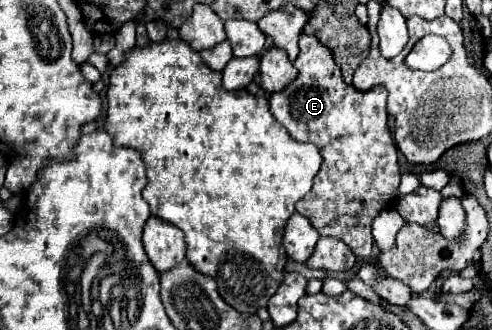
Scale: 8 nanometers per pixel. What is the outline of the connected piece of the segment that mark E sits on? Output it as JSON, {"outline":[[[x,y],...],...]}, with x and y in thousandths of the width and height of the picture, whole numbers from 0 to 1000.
{"outline":[[[612,106],[608,118],[608,167],[596,185],[596,197],[608,209],[608,227],[596,252],[587,252],[567,288],[551,288],[551,342],[555,355],[604,421],[604,427],[628,427],[640,433],[652,458],[657,500],[652,518],[640,536],[636,573],[604,609],[604,645],[624,658],[636,688],[648,700],[648,712],[681,718],[697,736],[705,736],[726,779],[750,779],[758,748],[758,712],[754,712],[754,676],[758,664],[778,639],[799,627],[807,603],[807,573],[815,555],[815,524],[807,500],[807,445],[795,421],[791,379],[787,379],[787,276],[778,264],[758,264],[746,282],[726,276],[717,258],[705,258],[693,233],[689,203],[681,197],[677,161],[669,142],[652,136],[640,112]]]}

